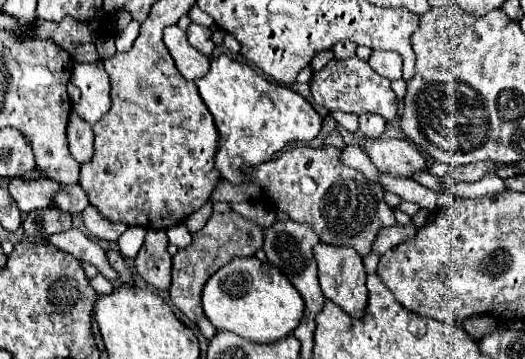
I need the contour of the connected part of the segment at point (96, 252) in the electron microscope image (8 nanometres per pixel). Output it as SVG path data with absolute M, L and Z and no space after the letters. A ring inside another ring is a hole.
M67 230L67 232L61 232L61 234L53 234L49 238L49 242L69 254L73 254L75 258L87 262L87 264L93 264L97 266L97 270L109 278L111 282L117 280L117 272L111 268L111 264L107 262L107 254L103 252L103 248L99 244L95 244L93 240L89 240L81 230Z

